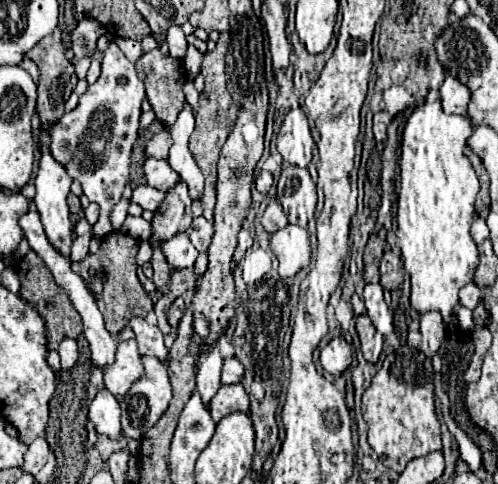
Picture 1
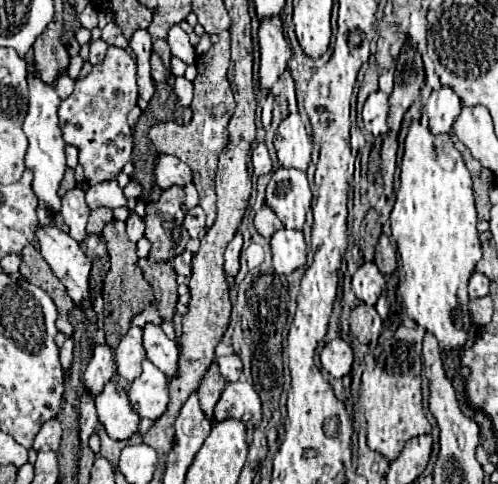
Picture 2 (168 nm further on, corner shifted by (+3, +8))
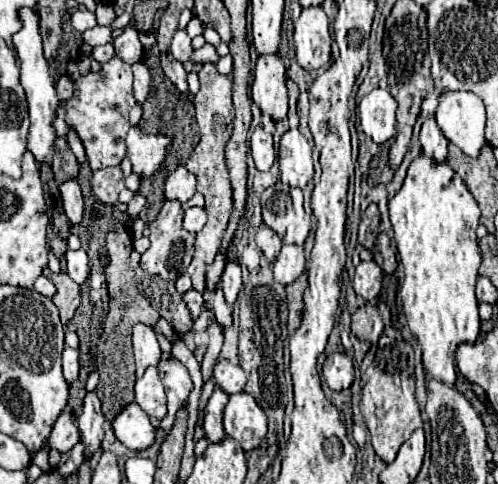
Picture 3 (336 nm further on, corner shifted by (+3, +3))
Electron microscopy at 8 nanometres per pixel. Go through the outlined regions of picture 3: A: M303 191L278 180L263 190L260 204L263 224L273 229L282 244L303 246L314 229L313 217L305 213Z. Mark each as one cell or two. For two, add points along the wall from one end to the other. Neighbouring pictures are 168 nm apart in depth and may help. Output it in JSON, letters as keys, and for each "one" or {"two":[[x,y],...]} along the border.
{"A":"one"}

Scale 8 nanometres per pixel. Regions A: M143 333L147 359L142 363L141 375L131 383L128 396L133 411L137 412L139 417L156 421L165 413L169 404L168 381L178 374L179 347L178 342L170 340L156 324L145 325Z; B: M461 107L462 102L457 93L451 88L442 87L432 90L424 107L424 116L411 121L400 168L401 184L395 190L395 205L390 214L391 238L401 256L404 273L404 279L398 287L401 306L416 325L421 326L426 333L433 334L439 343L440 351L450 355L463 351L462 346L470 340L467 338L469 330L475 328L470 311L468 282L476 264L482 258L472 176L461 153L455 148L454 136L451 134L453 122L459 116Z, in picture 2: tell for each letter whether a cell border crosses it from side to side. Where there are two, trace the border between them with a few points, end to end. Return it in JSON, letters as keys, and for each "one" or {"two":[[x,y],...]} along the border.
{"A":{"two":[[147,359],[158,369],[168,380]]},"B":{"two":[[424,115],[428,128],[433,133],[450,133]]}}

